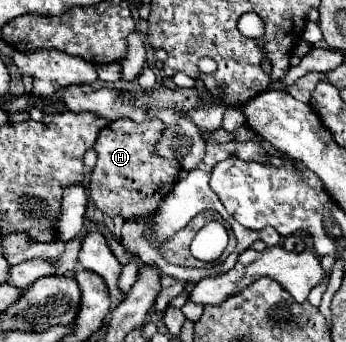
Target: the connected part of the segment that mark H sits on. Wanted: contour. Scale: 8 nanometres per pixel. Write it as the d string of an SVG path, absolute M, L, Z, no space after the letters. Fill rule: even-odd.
M116 119L102 129L94 145L98 161L88 185L88 193L102 213L110 217L120 215L124 219L152 215L166 193L174 187L176 175L180 173L178 161L154 157L152 151L158 137L162 137L162 129L164 123L160 119L144 119L142 123L132 119Z

